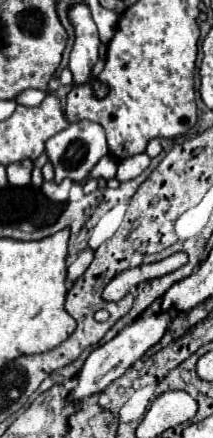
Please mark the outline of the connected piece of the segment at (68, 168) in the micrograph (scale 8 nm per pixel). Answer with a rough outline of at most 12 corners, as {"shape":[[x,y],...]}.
{"shape":[[80,120],[46,142],[54,180],[82,182],[108,154],[104,128]]}

